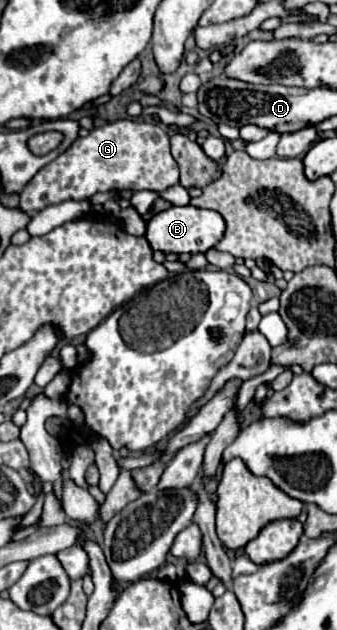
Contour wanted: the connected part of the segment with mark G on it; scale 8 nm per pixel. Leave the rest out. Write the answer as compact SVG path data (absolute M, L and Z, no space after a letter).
M122 119L92 129L88 137L78 137L64 153L42 167L42 171L38 171L22 189L20 211L32 215L48 205L56 205L66 199L86 199L98 191L110 189L148 189L162 193L178 183L178 175L178 163L170 155L168 133L154 123Z

